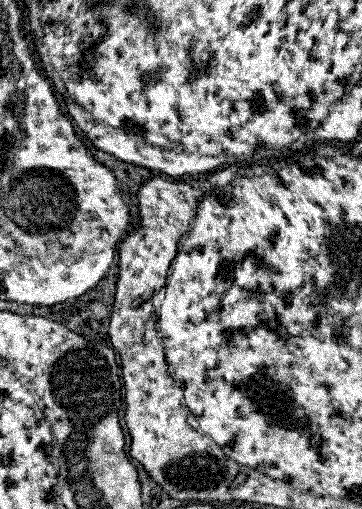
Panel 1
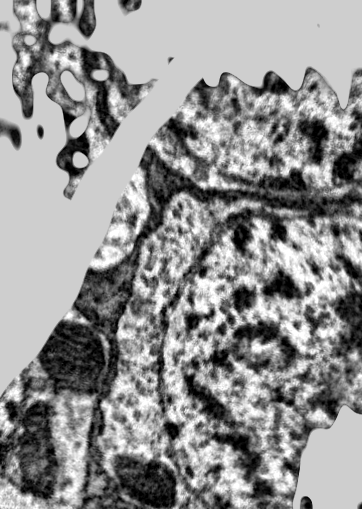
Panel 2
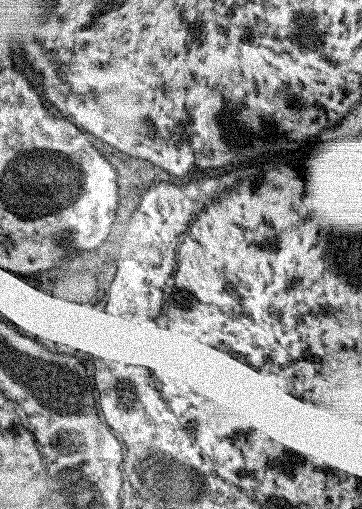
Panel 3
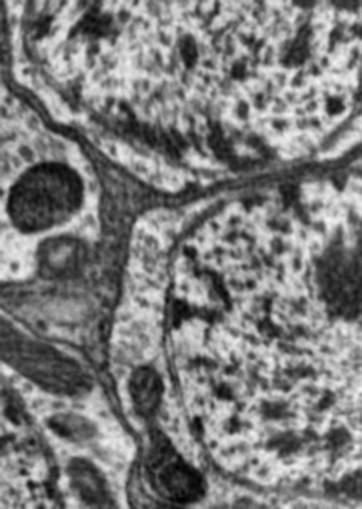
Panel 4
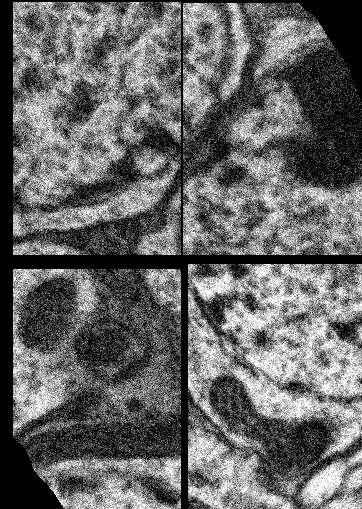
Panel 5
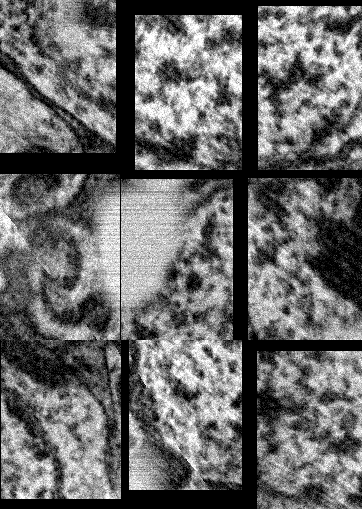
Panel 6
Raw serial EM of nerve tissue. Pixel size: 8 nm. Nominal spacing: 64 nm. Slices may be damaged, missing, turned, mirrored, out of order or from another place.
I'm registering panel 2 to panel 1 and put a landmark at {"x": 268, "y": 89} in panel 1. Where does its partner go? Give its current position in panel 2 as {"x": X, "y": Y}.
{"x": 328, "y": 122}

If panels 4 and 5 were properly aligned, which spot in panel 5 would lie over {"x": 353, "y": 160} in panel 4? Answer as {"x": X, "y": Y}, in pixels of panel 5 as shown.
{"x": 254, "y": 69}

